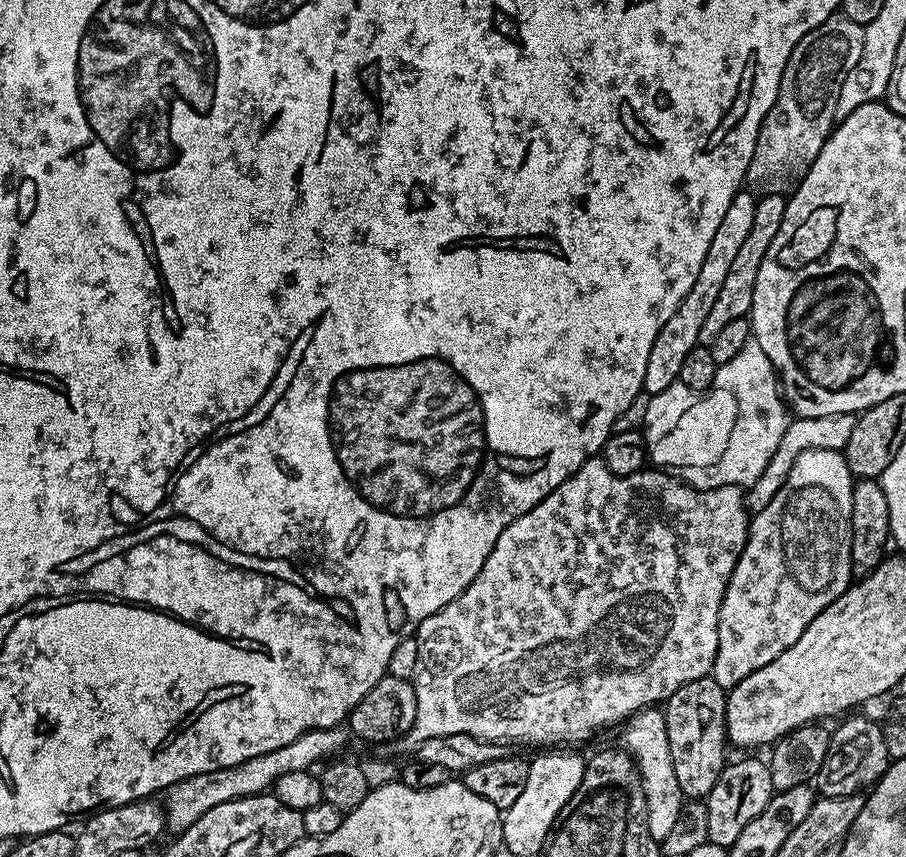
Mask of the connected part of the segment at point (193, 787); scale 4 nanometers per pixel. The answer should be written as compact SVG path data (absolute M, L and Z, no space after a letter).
M343 727L315 728L294 738L290 746L278 746L278 750L270 750L270 754L258 754L258 758L250 758L238 766L226 766L222 770L194 774L182 782L171 784L162 796L167 831L172 834L185 832L190 826L194 826L194 822L198 822L198 818L202 818L202 814L206 814L206 810L214 810L214 806L222 806L222 802L267 793L275 785L276 780L282 778L282 774L294 770L309 771L325 758L333 757L336 754L334 752L338 751L347 740L350 740L350 736Z

